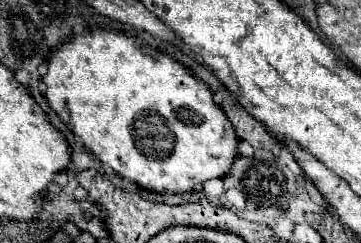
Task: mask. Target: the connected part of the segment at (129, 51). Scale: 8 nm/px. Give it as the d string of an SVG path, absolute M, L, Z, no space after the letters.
M97 29L89 35L77 35L53 53L43 75L47 85L45 99L61 121L83 139L85 147L115 173L135 181L139 187L155 193L199 191L209 179L225 177L237 157L237 135L213 101L207 83L193 77L181 63L155 51L125 33Z

